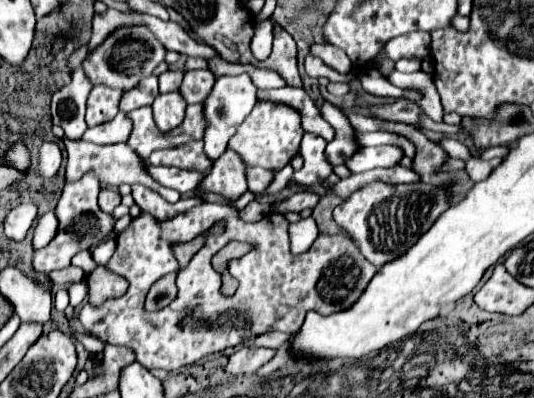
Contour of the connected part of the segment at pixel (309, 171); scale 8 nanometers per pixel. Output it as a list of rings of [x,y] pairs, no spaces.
[[[305,134],[301,140],[300,155],[303,158],[303,168],[291,176],[291,184],[313,190],[317,184],[323,184],[323,180],[333,172],[325,158],[325,138],[317,134]]]

